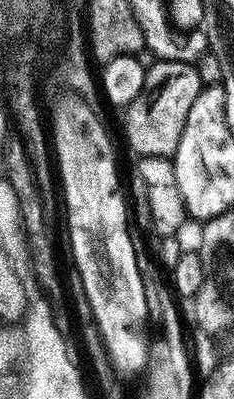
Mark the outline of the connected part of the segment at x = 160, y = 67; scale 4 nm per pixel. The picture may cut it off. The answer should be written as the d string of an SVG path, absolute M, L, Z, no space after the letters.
M168 59L152 64L147 67L141 93L125 109L124 115L127 116L123 119L123 131L127 134L128 145L136 151L136 156L171 157L181 141L189 109L193 106L193 101L197 101L204 86L198 66Z

